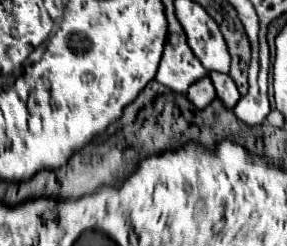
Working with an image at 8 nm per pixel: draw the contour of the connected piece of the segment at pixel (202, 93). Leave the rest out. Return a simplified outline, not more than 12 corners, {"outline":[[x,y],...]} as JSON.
{"outline":[[211,79],[189,87],[187,97],[197,109],[215,99]]}

